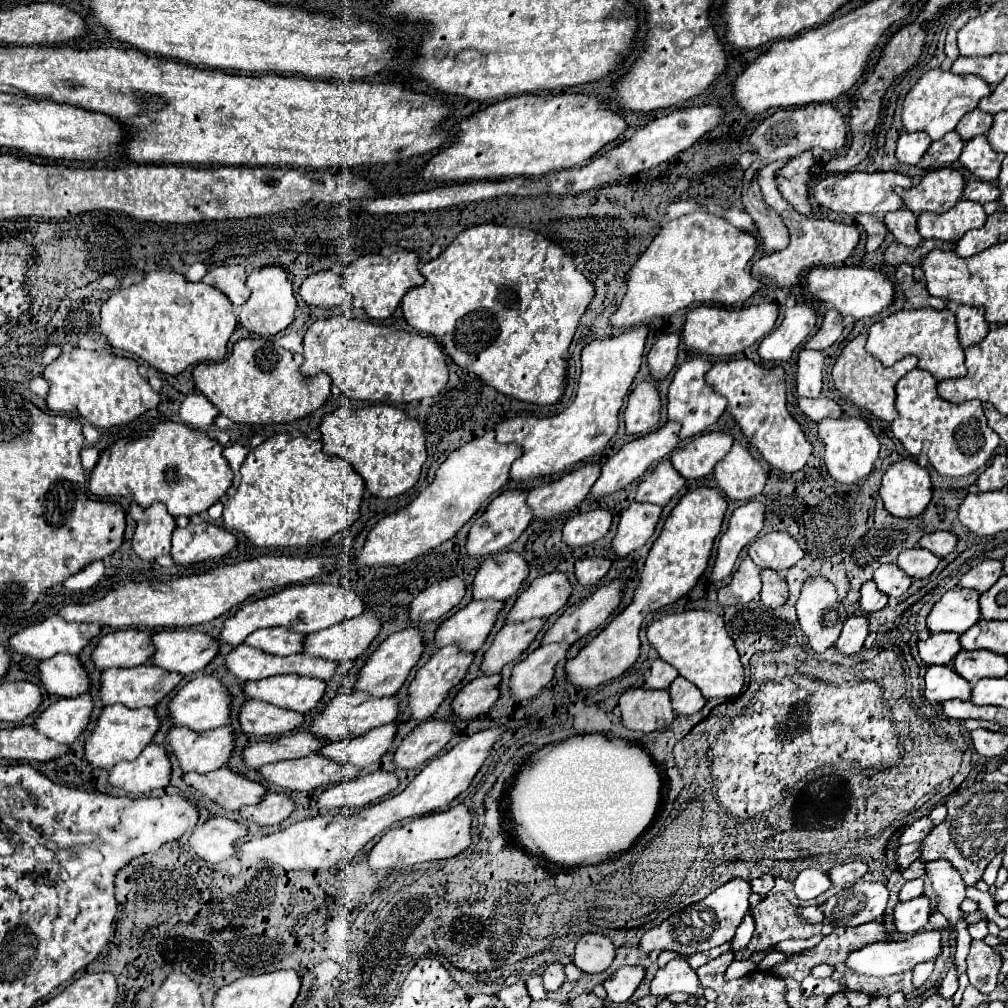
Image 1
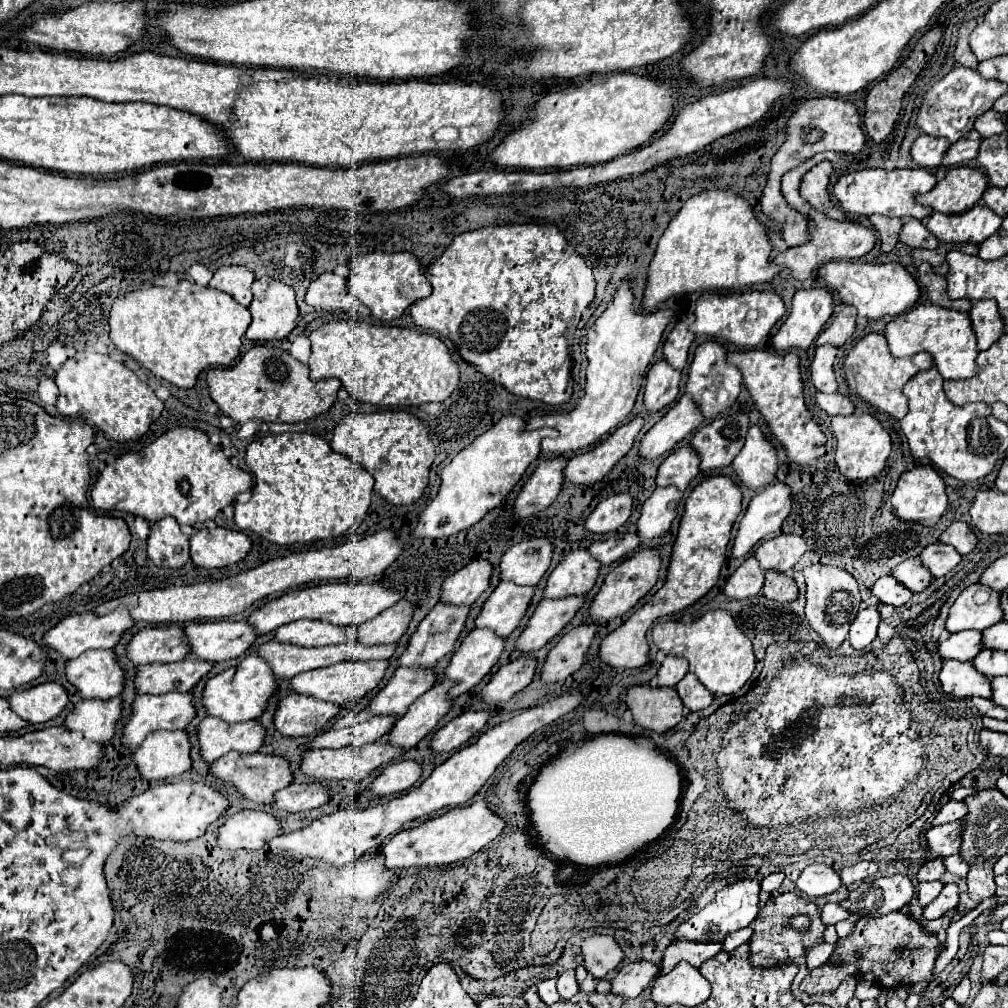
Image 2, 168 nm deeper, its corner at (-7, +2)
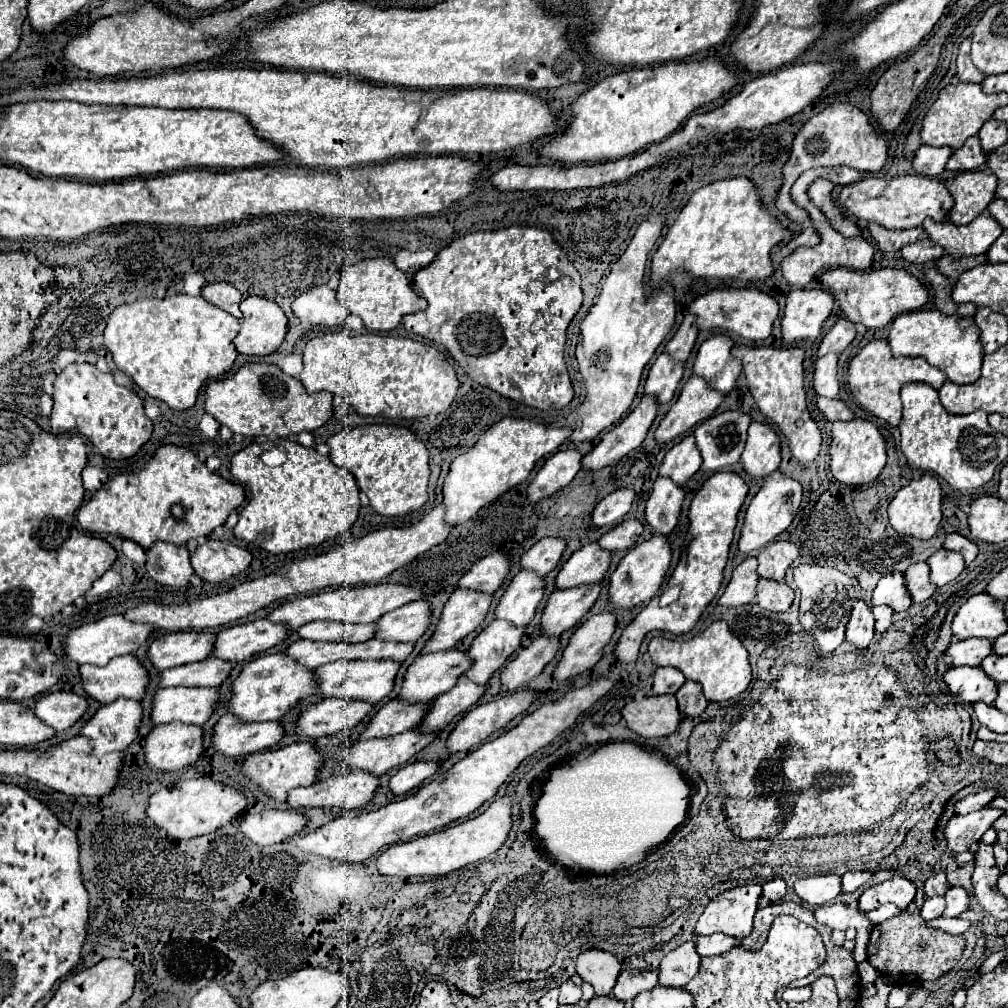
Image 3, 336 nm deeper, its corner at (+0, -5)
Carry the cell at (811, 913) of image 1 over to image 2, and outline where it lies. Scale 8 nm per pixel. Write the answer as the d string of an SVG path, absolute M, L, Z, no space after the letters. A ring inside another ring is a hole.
M827 903L821 909L821 921L829 923L829 925L837 923L841 919L847 919L847 917L851 917L851 913L843 905L839 905L839 903Z

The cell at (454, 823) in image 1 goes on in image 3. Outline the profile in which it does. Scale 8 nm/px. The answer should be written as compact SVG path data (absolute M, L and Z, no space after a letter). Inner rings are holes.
M498 798L494 800L482 814L476 818L468 818L464 822L458 822L450 828L438 830L434 834L420 836L410 842L400 842L388 846L376 860L378 872L386 876L444 876L448 872L454 872L458 868L464 868L466 864L472 864L480 858L486 858L488 854L496 852L512 826L510 818L510 800L508 798Z

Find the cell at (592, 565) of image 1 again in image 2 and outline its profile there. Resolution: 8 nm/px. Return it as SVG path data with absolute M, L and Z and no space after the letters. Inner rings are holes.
M623 533L623 535L615 535L609 537L605 541L595 541L589 551L591 555L595 555L595 559L599 559L601 565L611 565L619 559L623 559L627 553L633 553L635 547L639 547L639 535L637 533Z

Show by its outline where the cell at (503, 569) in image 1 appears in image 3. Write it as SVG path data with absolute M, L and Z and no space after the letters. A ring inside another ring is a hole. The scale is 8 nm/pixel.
M542 538L528 552L520 556L520 566L544 578L560 562L564 548L566 548L566 542L562 538Z

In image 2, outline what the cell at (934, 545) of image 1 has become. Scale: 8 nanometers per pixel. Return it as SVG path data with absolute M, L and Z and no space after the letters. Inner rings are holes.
M961 521L951 523L945 529L945 533L939 537L939 541L953 545L961 555L969 555L975 549L975 545L977 545L977 537L975 537L971 525L961 523Z

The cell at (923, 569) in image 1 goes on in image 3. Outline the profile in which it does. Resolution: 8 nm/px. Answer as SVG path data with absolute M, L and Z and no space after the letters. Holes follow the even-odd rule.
M938 550L926 562L930 566L930 578L936 586L944 586L944 584L952 582L966 568L960 554L950 552L950 550Z

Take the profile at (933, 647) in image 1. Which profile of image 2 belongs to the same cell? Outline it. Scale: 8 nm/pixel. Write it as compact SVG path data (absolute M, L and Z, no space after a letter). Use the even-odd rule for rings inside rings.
M961 631L953 633L947 641L939 643L939 655L943 659L955 659L955 661L971 661L977 657L977 653L983 649L979 631Z

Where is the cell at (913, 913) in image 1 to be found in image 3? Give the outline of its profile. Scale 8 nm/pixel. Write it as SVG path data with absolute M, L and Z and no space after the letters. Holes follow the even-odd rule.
M948 888L944 916L958 916L968 910L968 894L964 888Z

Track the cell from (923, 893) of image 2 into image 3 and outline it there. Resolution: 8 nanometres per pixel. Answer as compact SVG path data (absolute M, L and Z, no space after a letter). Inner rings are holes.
M936 896L936 898L926 898L922 908L920 908L920 914L924 920L932 920L932 918L938 918L944 910L944 898L942 896Z

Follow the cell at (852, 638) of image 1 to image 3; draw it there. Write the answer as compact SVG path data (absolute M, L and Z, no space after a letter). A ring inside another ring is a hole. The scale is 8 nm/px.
M856 600L850 622L846 626L846 640L856 648L866 648L874 636L874 616L864 600Z

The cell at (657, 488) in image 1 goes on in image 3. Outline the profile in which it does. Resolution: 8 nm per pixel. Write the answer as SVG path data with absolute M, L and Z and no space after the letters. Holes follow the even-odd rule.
M686 436L682 442L674 444L666 452L664 462L660 466L660 476L670 478L676 486L684 486L684 482L698 472L700 464L702 464L702 458L700 458L700 452L696 450L694 438Z

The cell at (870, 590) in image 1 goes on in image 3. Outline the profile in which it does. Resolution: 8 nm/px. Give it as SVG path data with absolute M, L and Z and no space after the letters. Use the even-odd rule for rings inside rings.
M888 574L888 576L880 578L878 586L872 592L872 606L876 606L876 604L886 604L894 612L908 610L912 600L904 586L902 574Z

